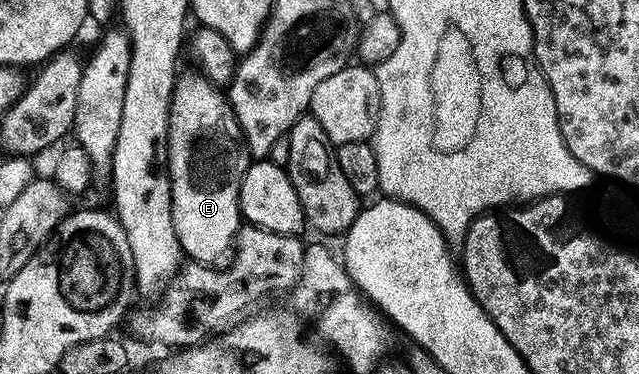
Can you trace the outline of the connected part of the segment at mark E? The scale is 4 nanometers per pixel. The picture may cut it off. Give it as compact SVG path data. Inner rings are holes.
M183 72L174 82L174 97L170 101L170 126L168 127L168 139L166 140L166 164L170 167L170 194L172 195L172 221L174 230L178 236L178 242L182 248L183 254L191 262L200 265L209 265L211 267L222 267L231 260L232 254L236 248L238 240L238 230L243 224L244 218L242 210L238 208L238 196L244 175L248 171L252 160L252 154L249 147L246 146L246 137L242 134L240 123L234 114L234 108L230 106L227 94L223 92L214 82L209 81L207 77L202 76L201 72L194 73Z

